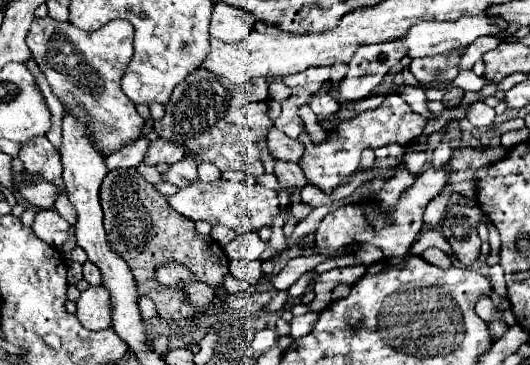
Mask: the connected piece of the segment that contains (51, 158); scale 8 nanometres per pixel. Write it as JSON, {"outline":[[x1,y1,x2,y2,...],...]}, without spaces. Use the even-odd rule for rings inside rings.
{"outline":[[43,136,29,140,27,144,21,144,19,148,19,160,23,162,27,172,43,176,47,182,53,182,61,176,61,156,53,148,53,144]]}

